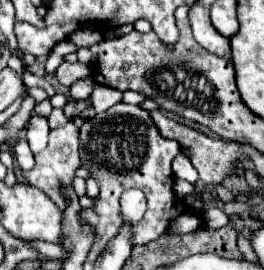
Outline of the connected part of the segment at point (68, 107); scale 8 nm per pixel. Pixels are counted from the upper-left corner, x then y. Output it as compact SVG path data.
M68 101L63 108L64 114L69 118L74 114L80 114L84 109L91 105L90 102L83 101Z

